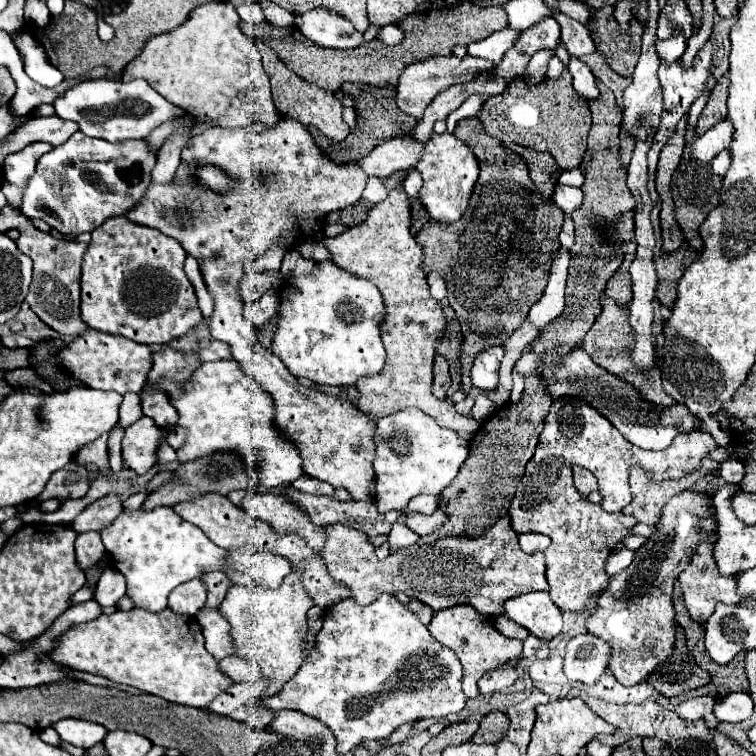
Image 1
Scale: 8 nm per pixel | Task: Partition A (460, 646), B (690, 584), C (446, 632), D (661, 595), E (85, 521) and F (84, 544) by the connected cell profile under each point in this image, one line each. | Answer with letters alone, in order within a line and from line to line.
A C
B
D
E
F

